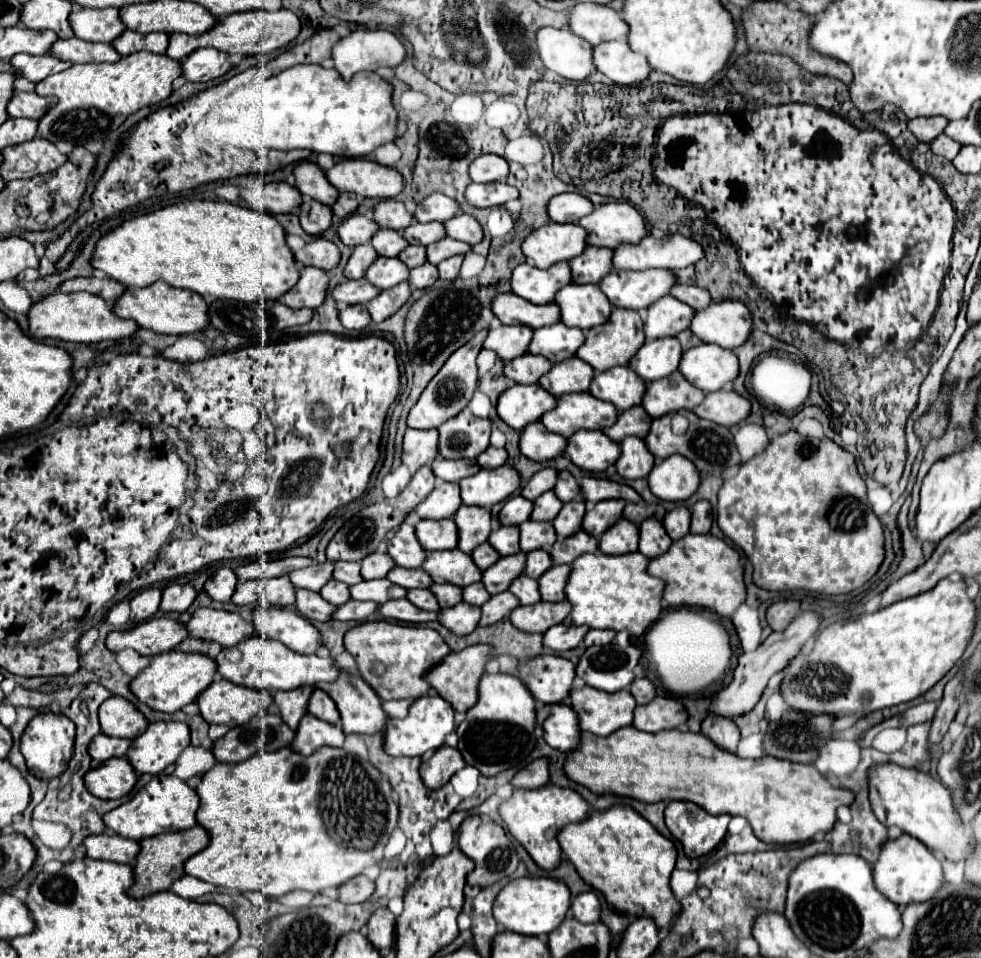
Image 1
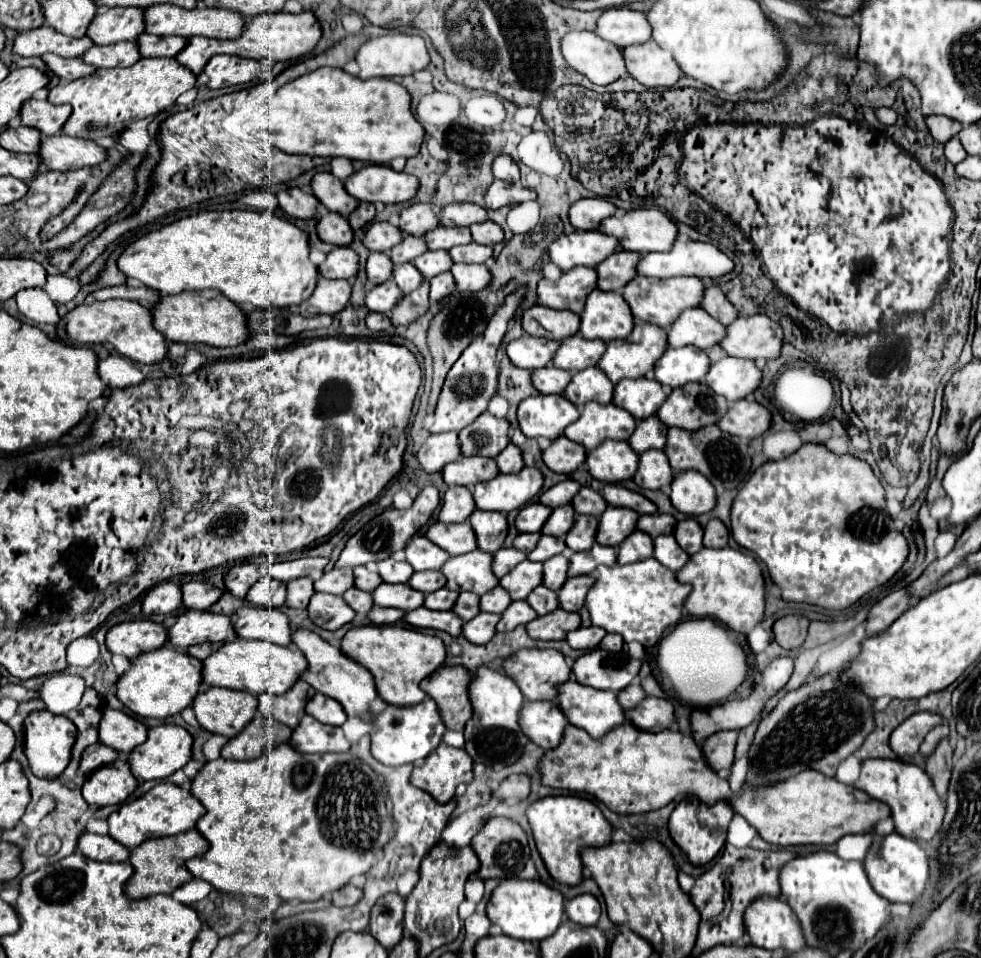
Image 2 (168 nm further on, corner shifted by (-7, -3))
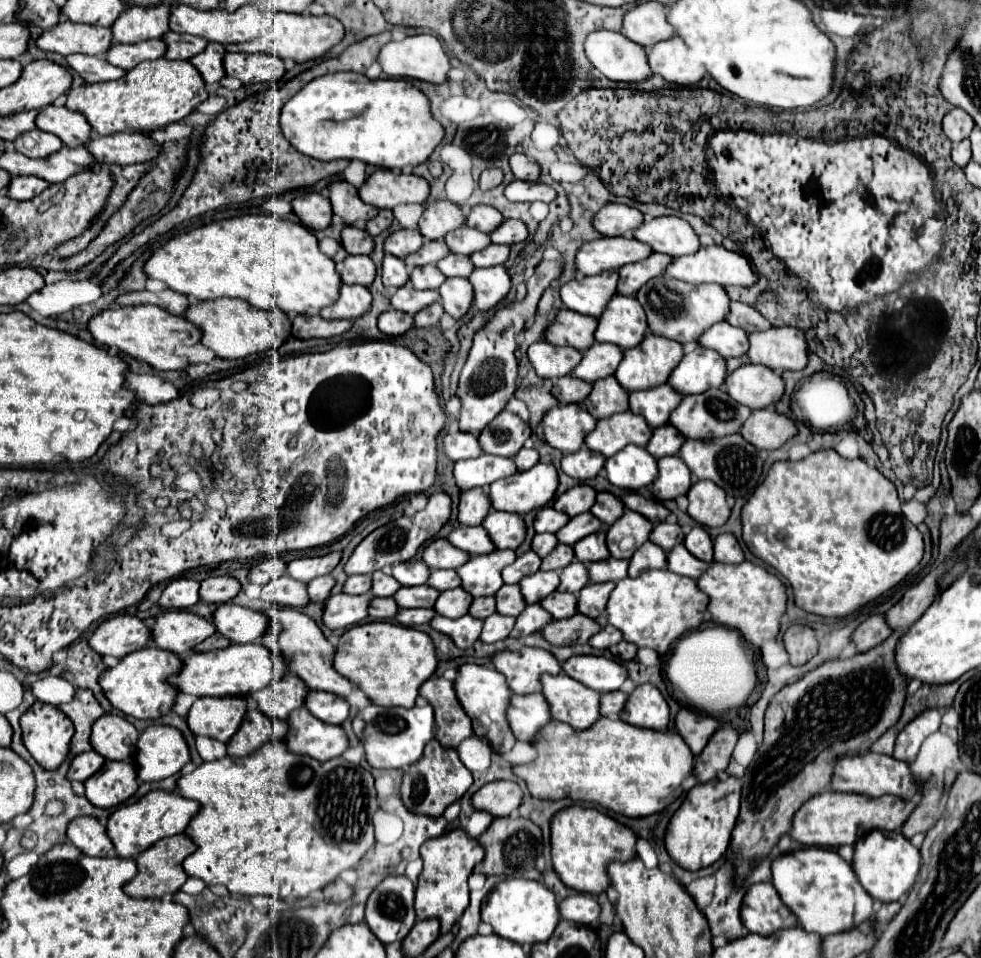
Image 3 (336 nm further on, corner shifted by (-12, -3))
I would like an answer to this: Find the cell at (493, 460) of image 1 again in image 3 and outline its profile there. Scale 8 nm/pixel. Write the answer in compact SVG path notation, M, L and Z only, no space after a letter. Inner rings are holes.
M521 449L519 453L517 453L517 457L515 457L515 463L517 463L517 469L519 471L527 471L529 467L533 467L533 465L537 465L537 461L539 461L539 453L537 453L537 449Z

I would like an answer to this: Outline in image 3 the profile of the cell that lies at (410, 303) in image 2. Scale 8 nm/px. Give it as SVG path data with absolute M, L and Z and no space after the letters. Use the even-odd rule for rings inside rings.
M435 303L433 307L425 307L425 311L419 311L415 315L415 327L435 327L439 325L439 319L443 315L443 307Z

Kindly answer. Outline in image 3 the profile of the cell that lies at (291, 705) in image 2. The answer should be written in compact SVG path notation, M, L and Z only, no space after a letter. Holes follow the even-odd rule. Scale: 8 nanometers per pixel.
M287 671L281 679L275 679L269 687L253 693L251 697L257 701L263 713L267 713L273 719L285 721L291 711L303 707L307 691L309 689L305 687L305 683L301 683L297 675Z

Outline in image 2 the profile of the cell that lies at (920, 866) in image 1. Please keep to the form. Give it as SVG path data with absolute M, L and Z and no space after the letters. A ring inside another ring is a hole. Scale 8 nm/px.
M898 833L886 835L882 839L882 845L874 851L870 851L864 859L864 869L868 873L868 879L878 895L888 899L890 903L912 903L914 897L920 897L926 889L928 877L930 877L930 865L928 865L928 855L924 849L912 841L906 839Z

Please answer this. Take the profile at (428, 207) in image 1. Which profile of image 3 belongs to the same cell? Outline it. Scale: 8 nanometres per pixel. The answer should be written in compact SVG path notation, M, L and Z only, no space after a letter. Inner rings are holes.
M475 205L471 207L471 213L467 215L467 225L483 233L493 233L503 221L505 221L503 215L489 205Z

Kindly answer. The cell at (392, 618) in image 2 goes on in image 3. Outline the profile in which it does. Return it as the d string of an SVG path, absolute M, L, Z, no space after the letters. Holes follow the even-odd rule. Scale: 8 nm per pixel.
M401 609L395 619L397 619L401 625L415 627L415 625L429 623L435 615L437 615L435 609Z

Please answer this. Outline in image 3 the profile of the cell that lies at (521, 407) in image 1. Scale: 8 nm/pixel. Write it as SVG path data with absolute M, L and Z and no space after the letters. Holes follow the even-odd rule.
M559 405L551 409L545 419L545 439L551 447L569 455L579 451L585 445L585 435L591 433L597 425L597 419L581 405Z

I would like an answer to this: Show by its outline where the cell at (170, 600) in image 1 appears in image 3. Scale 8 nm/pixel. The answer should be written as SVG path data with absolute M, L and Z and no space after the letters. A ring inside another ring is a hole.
M221 575L221 577L209 577L209 579L205 579L201 583L199 595L201 595L203 603L221 605L221 603L231 601L239 591L241 591L241 583L235 577Z

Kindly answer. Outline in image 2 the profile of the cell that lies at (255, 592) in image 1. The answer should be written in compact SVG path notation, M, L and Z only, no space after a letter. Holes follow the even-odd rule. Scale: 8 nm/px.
M268 575L258 579L246 595L246 601L258 607L280 607L284 605L284 599L286 599L286 583L280 583L278 579Z

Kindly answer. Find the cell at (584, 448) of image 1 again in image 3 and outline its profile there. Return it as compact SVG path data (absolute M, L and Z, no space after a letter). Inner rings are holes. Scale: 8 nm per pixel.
M629 445L617 455L607 459L607 479L627 491L637 491L647 487L657 479L657 459L653 459L645 447Z

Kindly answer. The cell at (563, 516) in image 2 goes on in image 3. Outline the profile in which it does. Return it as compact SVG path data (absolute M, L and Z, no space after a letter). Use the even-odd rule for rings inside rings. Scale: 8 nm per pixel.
M581 513L581 515L575 515L567 525L565 529L557 531L557 539L559 543L565 543L565 545L575 545L577 541L581 541L583 537L595 533L595 531L607 531L609 527L605 527L605 523L601 523L599 519L595 519L591 513Z

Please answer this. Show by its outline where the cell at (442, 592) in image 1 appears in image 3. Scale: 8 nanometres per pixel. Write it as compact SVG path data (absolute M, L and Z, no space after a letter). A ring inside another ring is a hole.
M477 597L469 609L469 615L477 617L477 619L487 619L489 615L493 615L497 611L495 607L495 597Z

